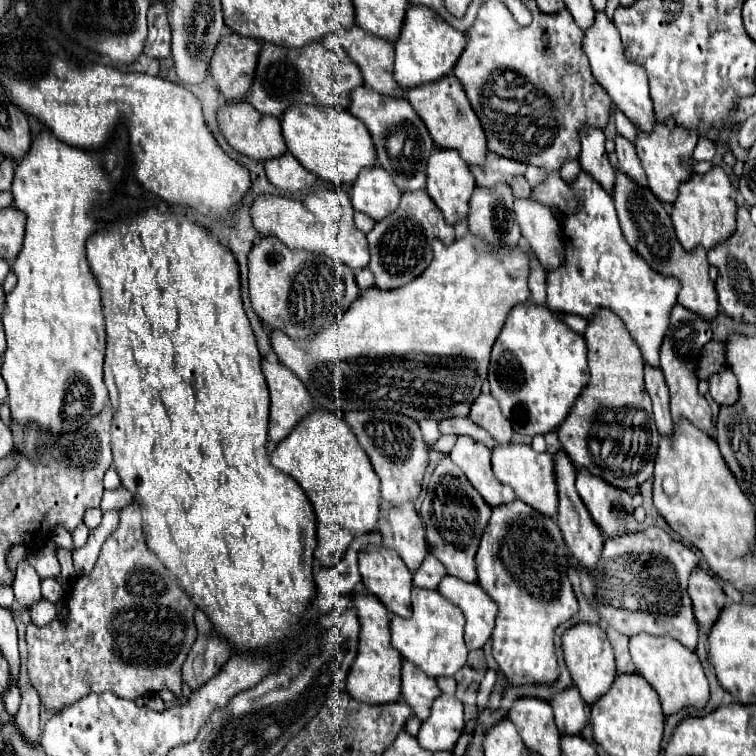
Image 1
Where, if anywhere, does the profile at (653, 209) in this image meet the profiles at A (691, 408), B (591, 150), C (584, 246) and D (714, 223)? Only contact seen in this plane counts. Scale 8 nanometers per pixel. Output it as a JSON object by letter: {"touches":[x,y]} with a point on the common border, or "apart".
{"A":{"touches":[693,311]},"B":{"touches":[613,170]},"C":{"touches":[640,255]},"D":{"touches":[680,241]}}

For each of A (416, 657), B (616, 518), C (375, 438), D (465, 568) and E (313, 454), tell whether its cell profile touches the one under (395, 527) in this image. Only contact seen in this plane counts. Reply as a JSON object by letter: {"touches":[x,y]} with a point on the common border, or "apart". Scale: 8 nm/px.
{"A":"apart","B":"apart","C":{"touches":[399,503]},"D":{"touches":[423,528]},"E":{"touches":[379,514]}}

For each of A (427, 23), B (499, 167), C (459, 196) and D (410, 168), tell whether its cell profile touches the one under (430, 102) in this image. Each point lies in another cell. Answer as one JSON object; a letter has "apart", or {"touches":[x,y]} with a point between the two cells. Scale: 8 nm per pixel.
{"A":{"touches":[428,82]},"B":{"touches":[480,164]},"C":{"touches":[453,149]},"D":{"touches":[420,118]}}

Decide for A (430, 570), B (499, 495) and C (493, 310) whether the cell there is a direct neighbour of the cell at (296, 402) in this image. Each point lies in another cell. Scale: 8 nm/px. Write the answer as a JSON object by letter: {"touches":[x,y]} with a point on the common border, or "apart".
{"A":"apart","B":"apart","C":{"touches":[300,381]}}

